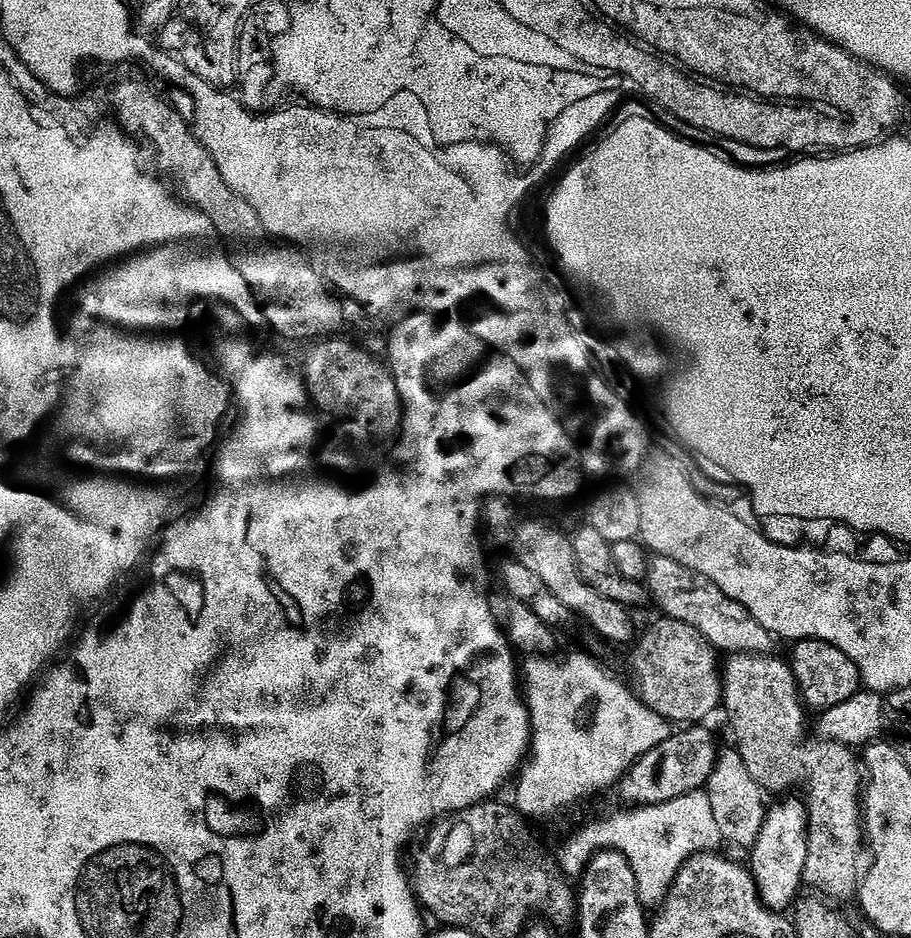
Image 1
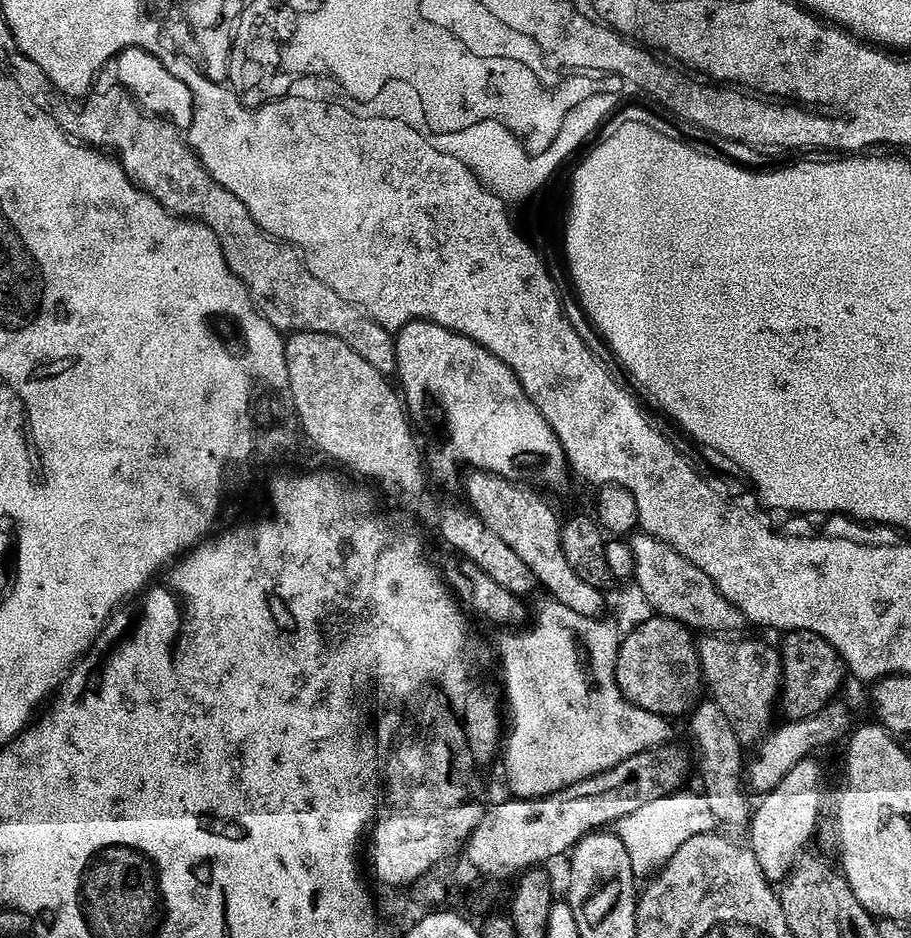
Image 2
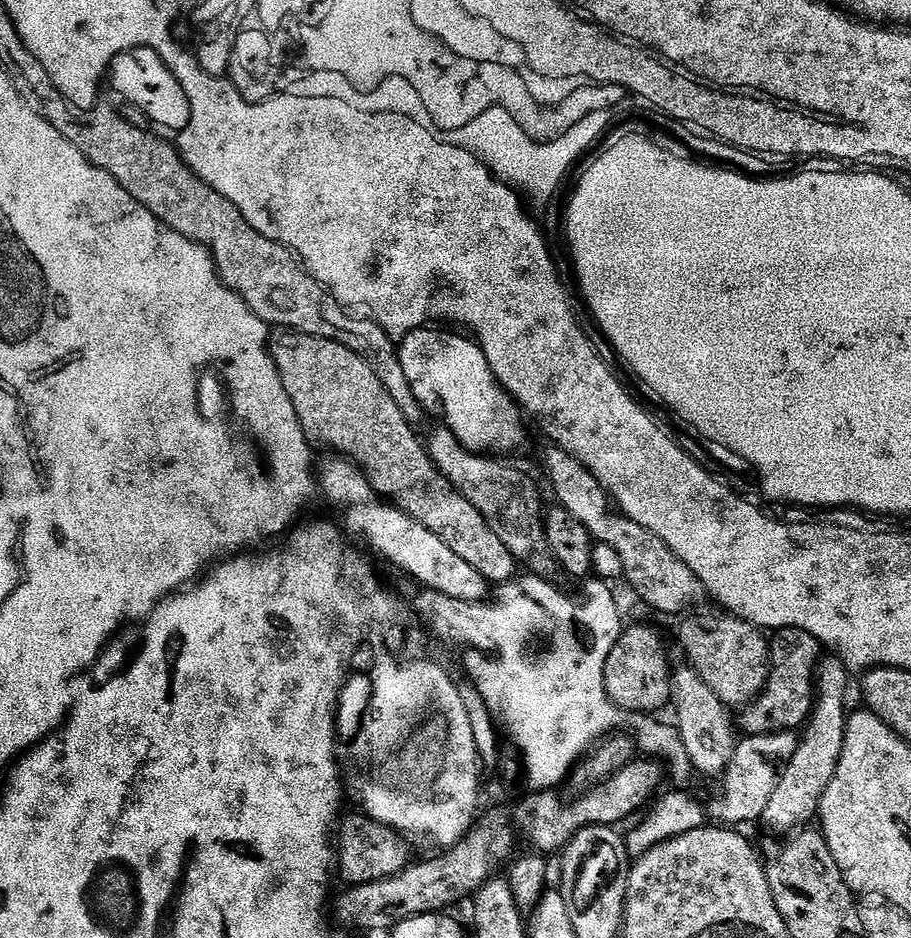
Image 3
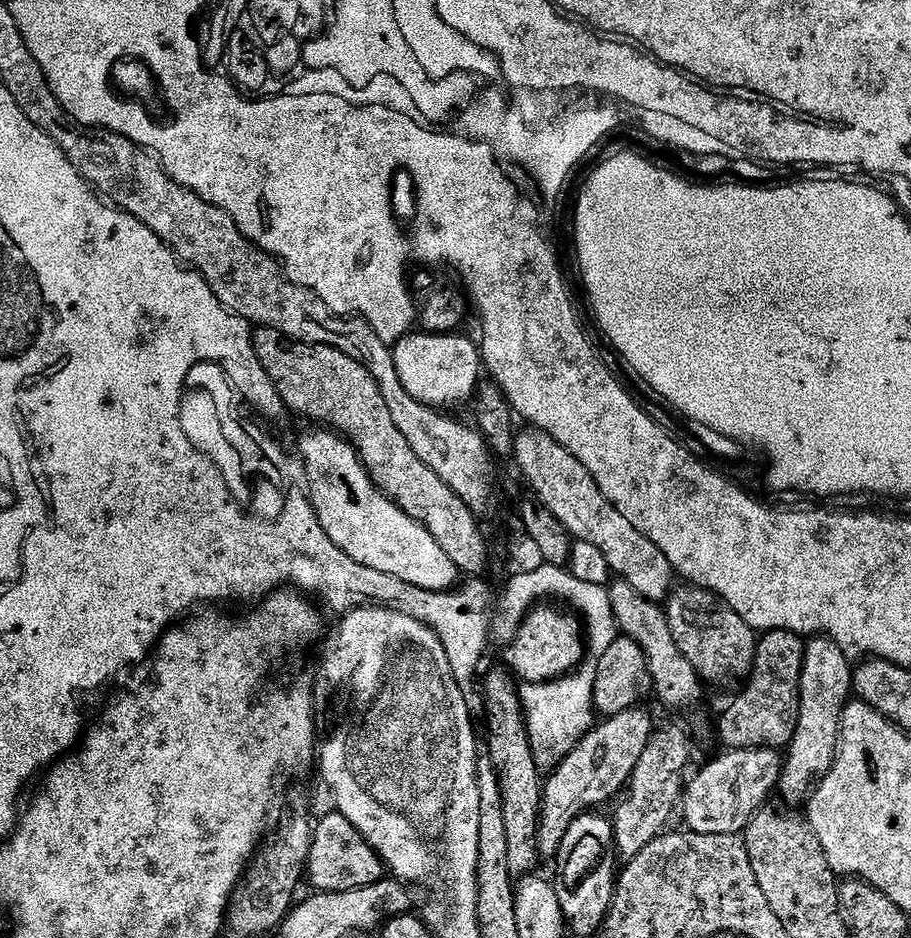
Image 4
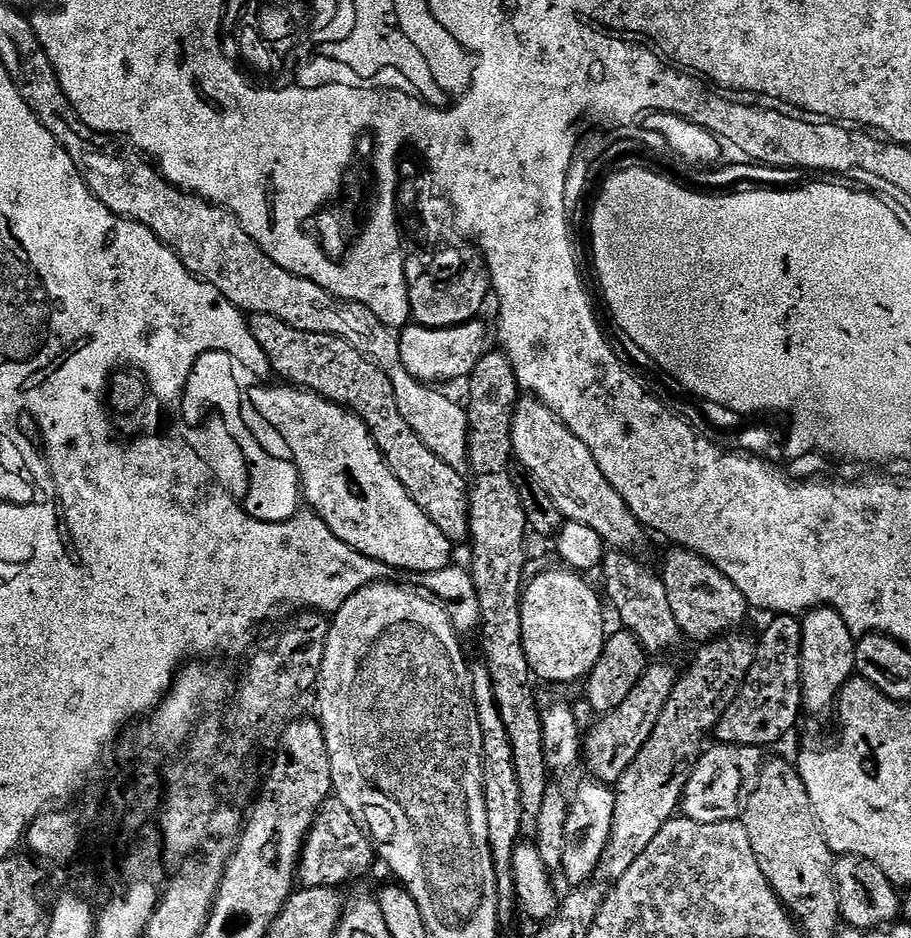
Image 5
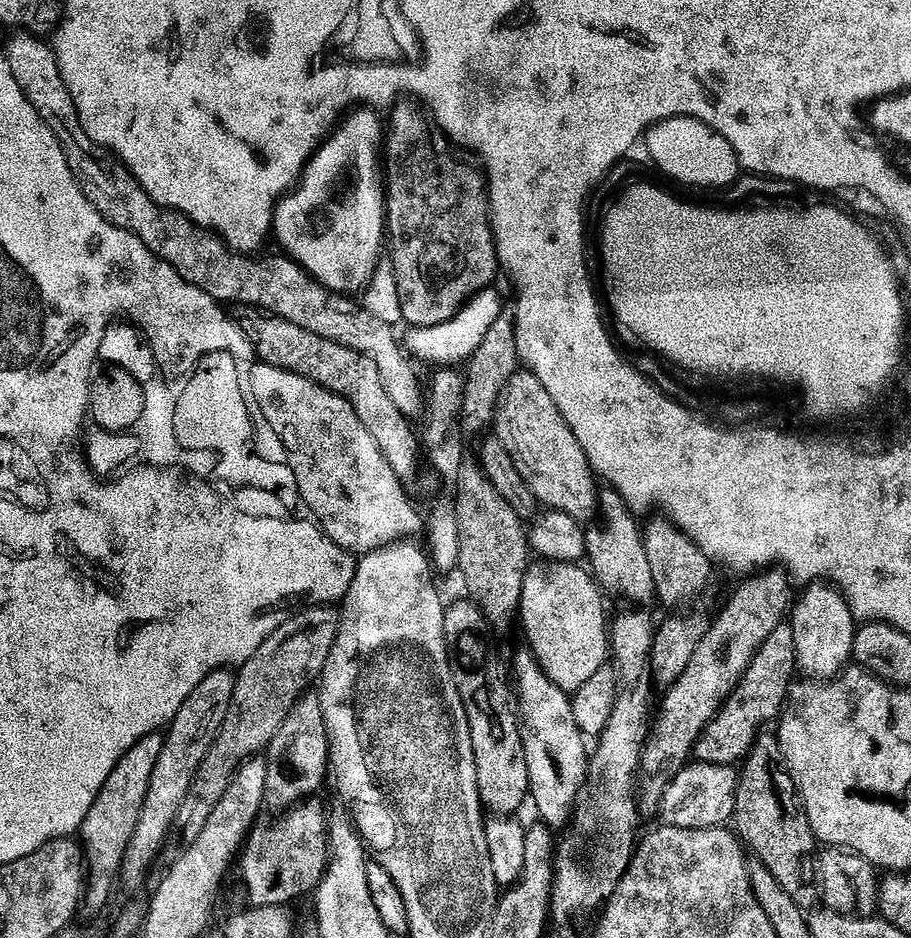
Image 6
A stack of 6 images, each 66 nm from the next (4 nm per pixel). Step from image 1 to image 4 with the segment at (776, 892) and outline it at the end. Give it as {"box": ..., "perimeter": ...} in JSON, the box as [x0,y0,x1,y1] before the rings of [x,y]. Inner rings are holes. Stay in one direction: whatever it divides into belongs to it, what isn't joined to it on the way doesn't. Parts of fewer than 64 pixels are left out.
{"box":[779,638,854,800],"perimeter":[[[812,638],[804,652],[804,674],[800,679],[800,718],[792,743],[786,749],[788,765],[782,768],[779,791],[800,800],[815,789],[818,781],[832,768],[840,746],[840,727],[844,725],[844,707],[854,692],[854,664],[848,661],[849,653],[836,638]]]}

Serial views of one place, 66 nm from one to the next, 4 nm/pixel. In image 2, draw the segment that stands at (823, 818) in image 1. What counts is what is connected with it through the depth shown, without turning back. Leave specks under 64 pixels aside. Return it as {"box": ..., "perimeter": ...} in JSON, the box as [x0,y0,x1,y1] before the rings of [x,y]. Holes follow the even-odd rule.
{"box":[699,634,784,746],"perimeter":[[[708,634],[699,641],[700,668],[704,674],[707,691],[712,691],[711,699],[728,717],[737,736],[744,746],[755,745],[764,740],[766,733],[773,727],[772,711],[777,711],[778,701],[782,696],[782,681],[784,679],[784,664],[780,661],[779,651],[760,640],[740,640],[744,638],[729,638],[724,634]]]}

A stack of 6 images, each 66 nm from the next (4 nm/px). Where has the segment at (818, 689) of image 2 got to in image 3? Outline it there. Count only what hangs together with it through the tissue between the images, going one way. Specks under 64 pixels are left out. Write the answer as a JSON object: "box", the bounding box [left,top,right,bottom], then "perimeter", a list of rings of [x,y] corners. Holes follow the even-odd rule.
{"box":[738,628,822,737],"perimeter":[[[797,628],[779,629],[770,640],[768,681],[752,703],[743,705],[744,713],[738,716],[739,731],[747,737],[803,729],[816,703],[816,677],[821,663],[822,645],[814,634]]]}

